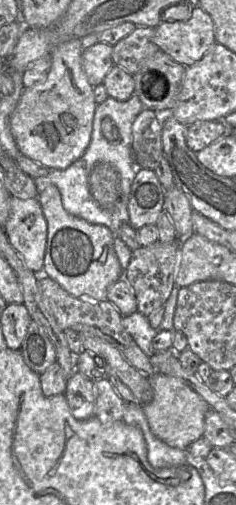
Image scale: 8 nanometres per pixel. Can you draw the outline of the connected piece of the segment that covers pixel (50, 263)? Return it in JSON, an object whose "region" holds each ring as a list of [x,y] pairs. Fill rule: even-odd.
{"region":[[[53,184],[41,191],[38,199],[47,221],[43,275],[79,299],[107,300],[107,288],[123,277],[123,269],[114,249],[117,235],[105,225],[92,224],[69,214],[63,207],[59,189]]]}

